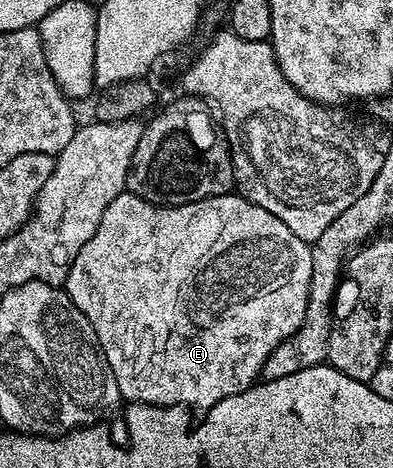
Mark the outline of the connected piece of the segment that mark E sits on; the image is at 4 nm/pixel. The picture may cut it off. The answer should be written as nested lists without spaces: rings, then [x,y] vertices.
[[[124,191],[119,197],[112,199],[112,203],[108,203],[108,211],[104,211],[104,219],[100,219],[96,235],[92,235],[92,239],[88,239],[84,247],[80,247],[80,255],[76,255],[66,276],[64,292],[70,297],[71,303],[86,316],[88,323],[92,323],[92,331],[96,331],[96,339],[108,359],[108,367],[112,367],[112,375],[116,375],[123,402],[205,411],[232,395],[240,395],[259,380],[266,360],[276,351],[276,347],[287,341],[304,324],[311,283],[310,245],[292,235],[292,231],[288,231],[288,227],[284,227],[280,219],[276,219],[245,196],[209,197],[207,201],[197,201],[191,205],[163,207]]]

